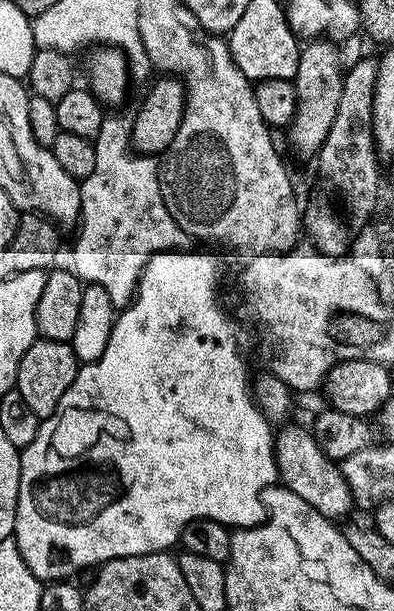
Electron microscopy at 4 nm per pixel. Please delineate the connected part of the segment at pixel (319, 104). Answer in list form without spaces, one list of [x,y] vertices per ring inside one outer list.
[[[312,39],[301,48],[298,59],[296,82],[296,114],[290,126],[292,141],[300,153],[319,154],[326,143],[338,115],[338,103],[342,100],[344,73],[340,69],[340,57],[336,54],[337,46],[328,39]]]

